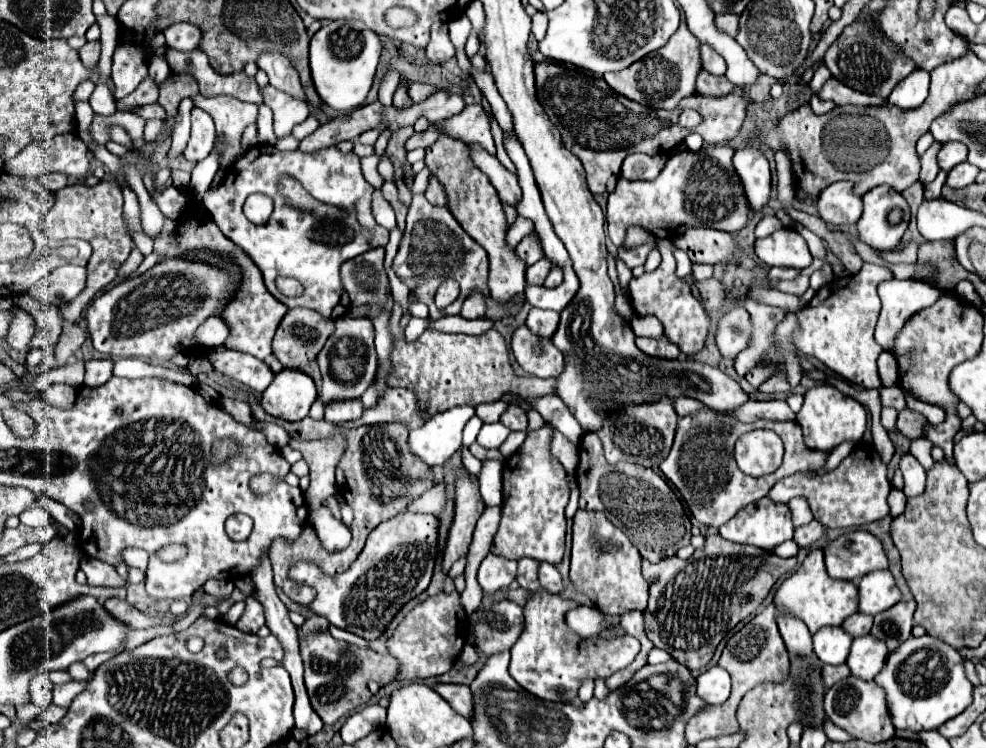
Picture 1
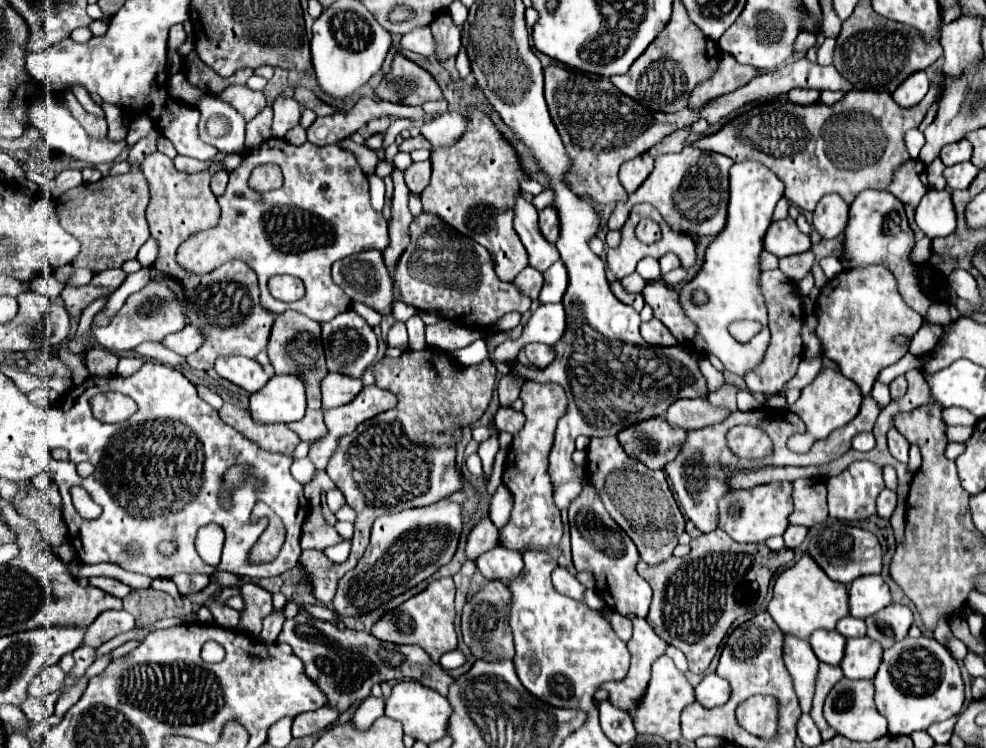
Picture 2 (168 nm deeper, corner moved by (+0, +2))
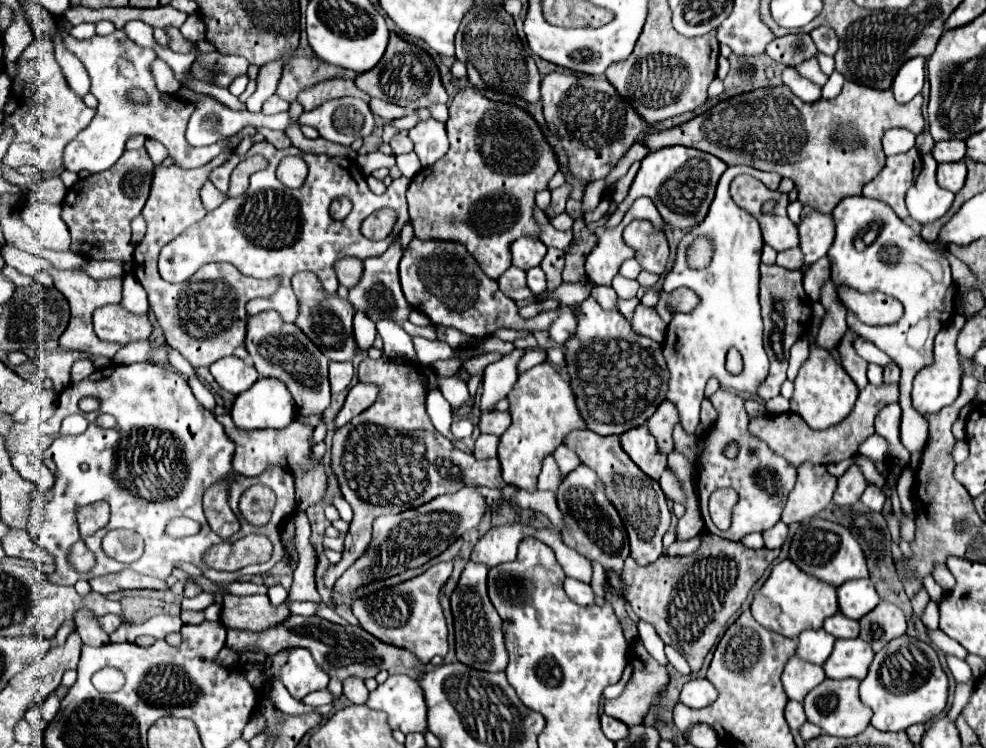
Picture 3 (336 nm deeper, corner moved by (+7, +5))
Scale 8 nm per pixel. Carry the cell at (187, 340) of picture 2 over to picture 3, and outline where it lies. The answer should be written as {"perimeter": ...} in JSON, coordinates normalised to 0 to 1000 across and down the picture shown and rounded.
{"perimeter":[[[146,453],[146,456],[138,456],[138,459],[132,459],[128,464],[124,464],[118,477],[114,477],[116,485],[138,485],[138,483],[146,483],[150,480],[150,472],[154,469],[152,464],[152,456]]]}

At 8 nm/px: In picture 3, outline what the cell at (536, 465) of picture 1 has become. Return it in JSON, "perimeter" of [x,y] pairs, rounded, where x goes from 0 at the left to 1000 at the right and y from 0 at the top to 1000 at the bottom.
{"perimeter":[[[556,483],[527,499],[521,520],[515,525],[515,539],[519,566],[505,590],[505,616],[509,624],[509,640],[515,643],[515,648],[542,656],[550,616],[566,595],[570,595],[570,587],[578,576],[592,574],[592,560],[584,547],[584,531],[580,525],[580,517]]]}

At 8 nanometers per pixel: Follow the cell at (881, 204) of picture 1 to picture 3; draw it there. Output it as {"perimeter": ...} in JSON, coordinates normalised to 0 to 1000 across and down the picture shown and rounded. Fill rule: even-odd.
{"perimeter":[[[874,261],[858,263],[856,269],[852,269],[852,274],[848,274],[848,279],[844,282],[844,293],[848,303],[846,325],[840,333],[840,346],[844,354],[844,378],[848,384],[858,381],[874,392],[895,389],[907,394],[917,408],[917,421],[913,429],[909,429],[909,434],[882,437],[870,429],[864,416],[860,416],[858,429],[864,443],[882,453],[915,493],[911,536],[915,544],[913,587],[923,606],[933,603],[941,587],[941,563],[925,547],[925,507],[935,491],[945,488],[947,451],[955,440],[955,434],[966,424],[970,394],[970,381],[963,368],[963,352],[957,341],[957,330],[951,322],[937,325],[937,320],[925,306],[921,306],[921,301],[913,295],[913,290],[909,290],[909,285],[905,285],[901,274],[895,274],[892,269]],[[882,301],[890,301],[890,314],[884,325],[878,328],[876,314],[878,309],[882,309]]]}

